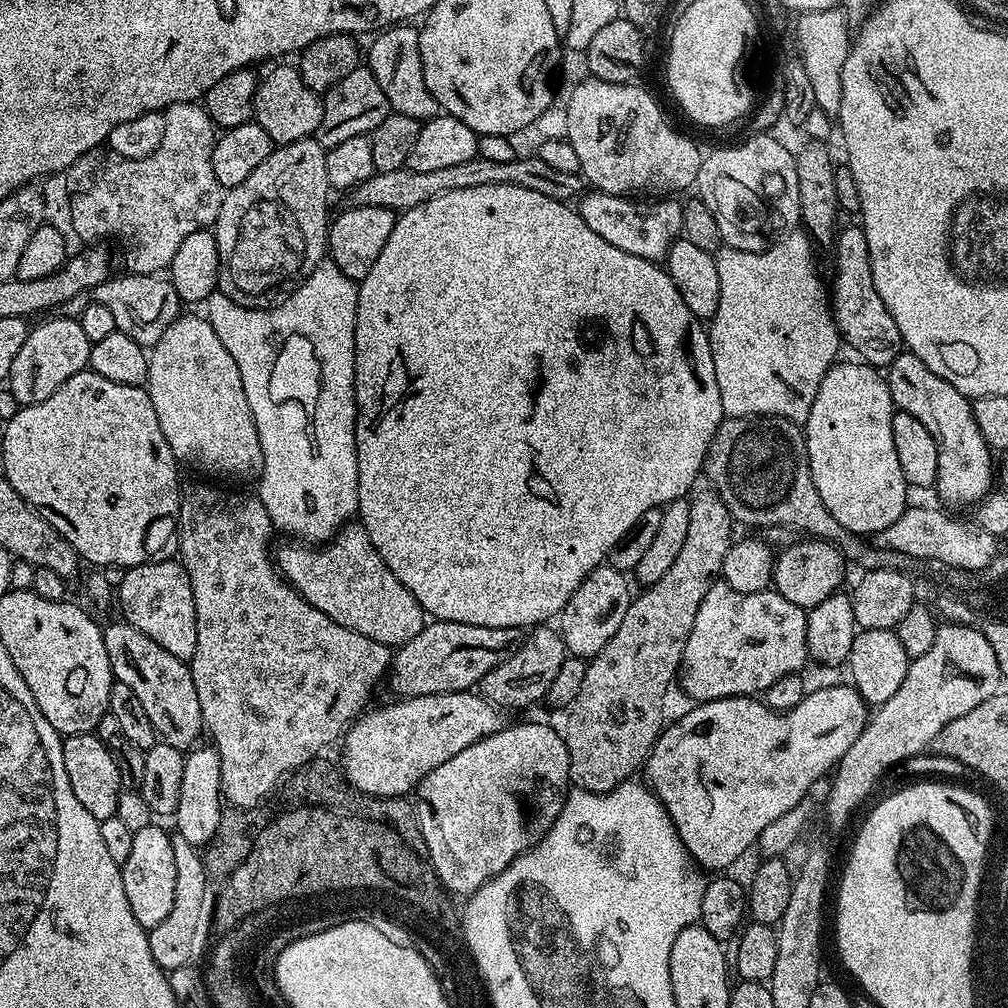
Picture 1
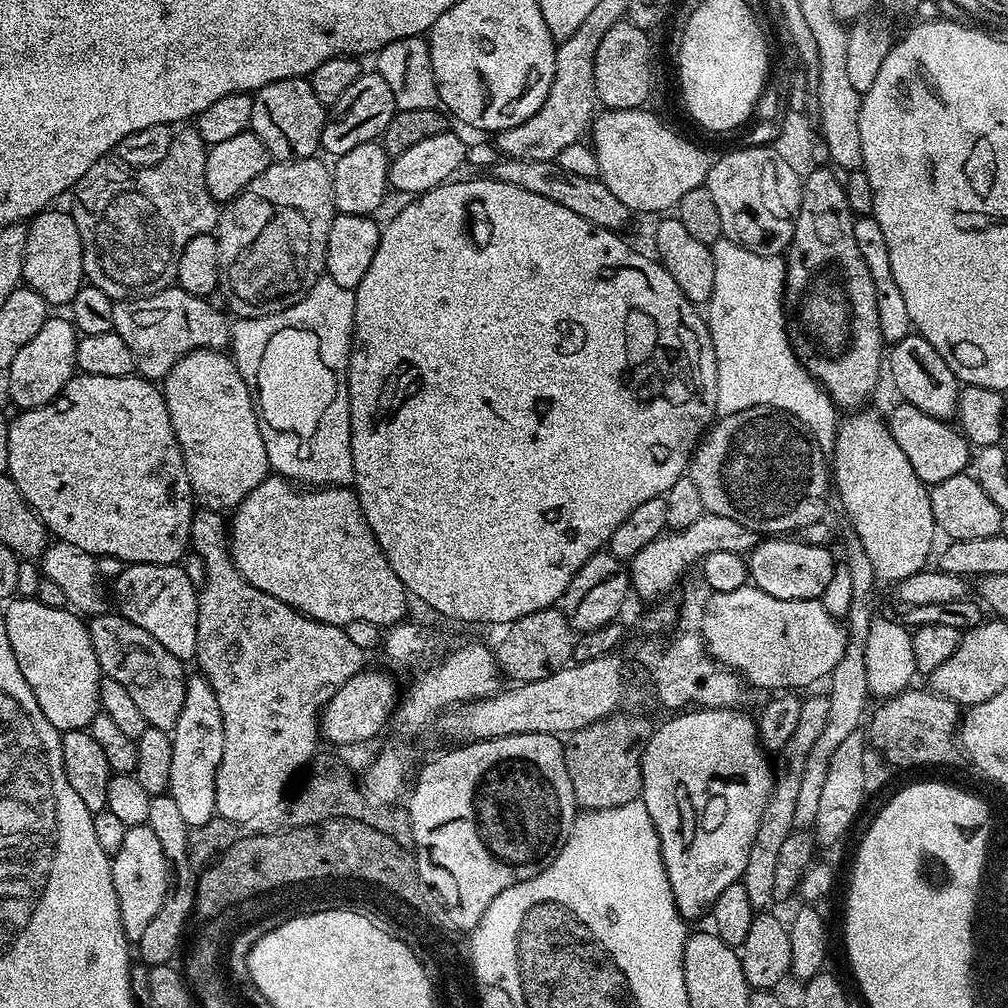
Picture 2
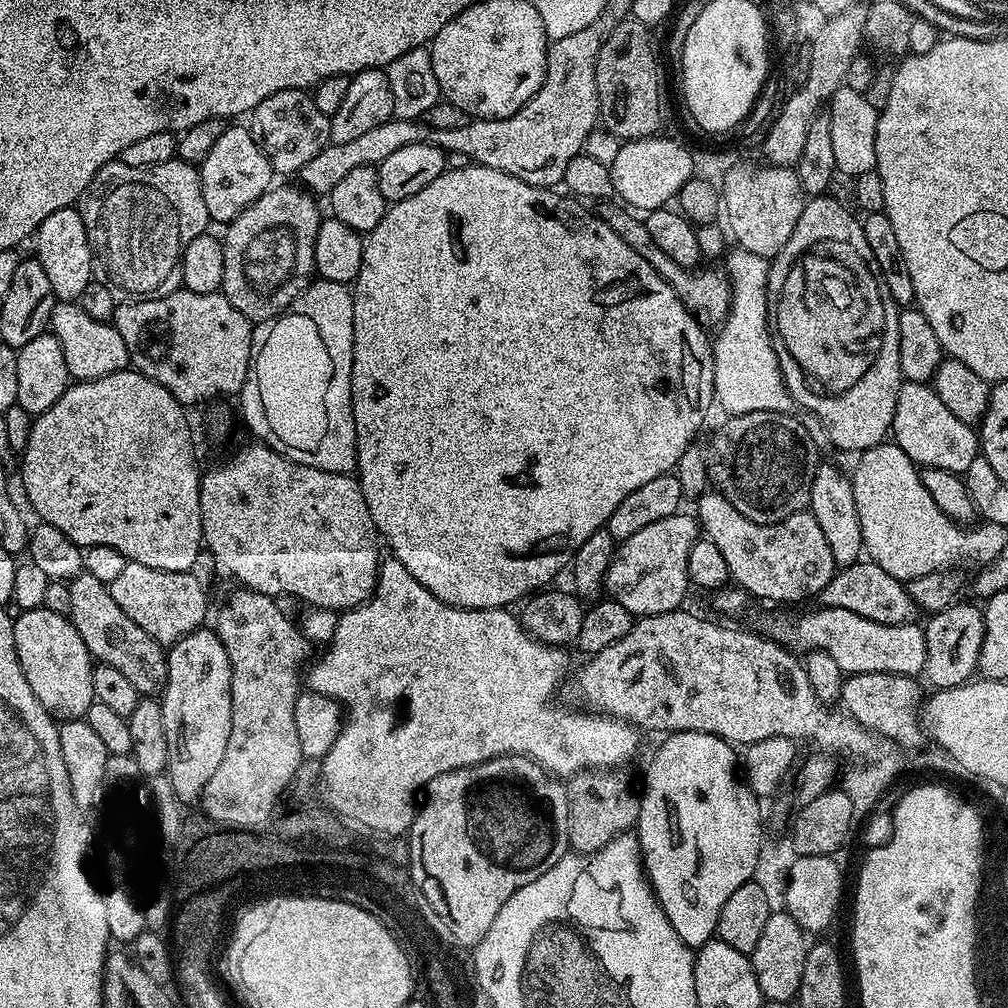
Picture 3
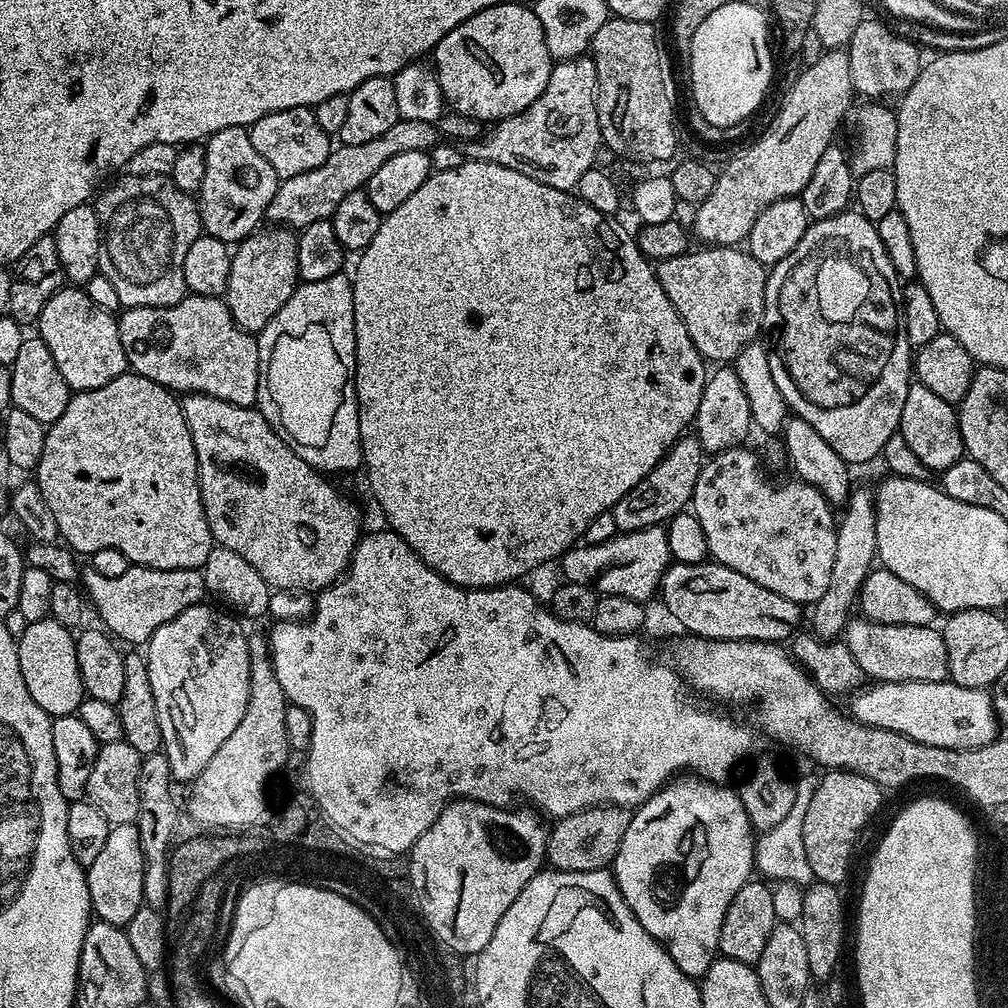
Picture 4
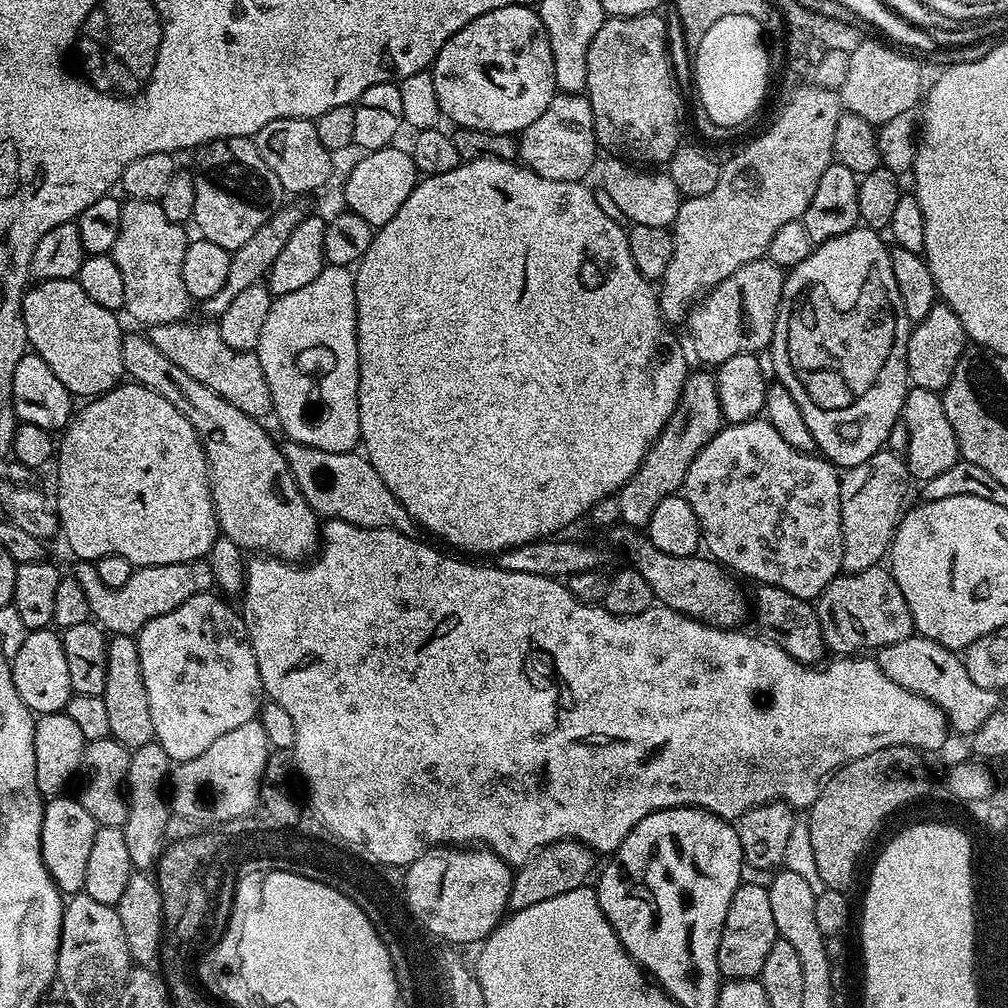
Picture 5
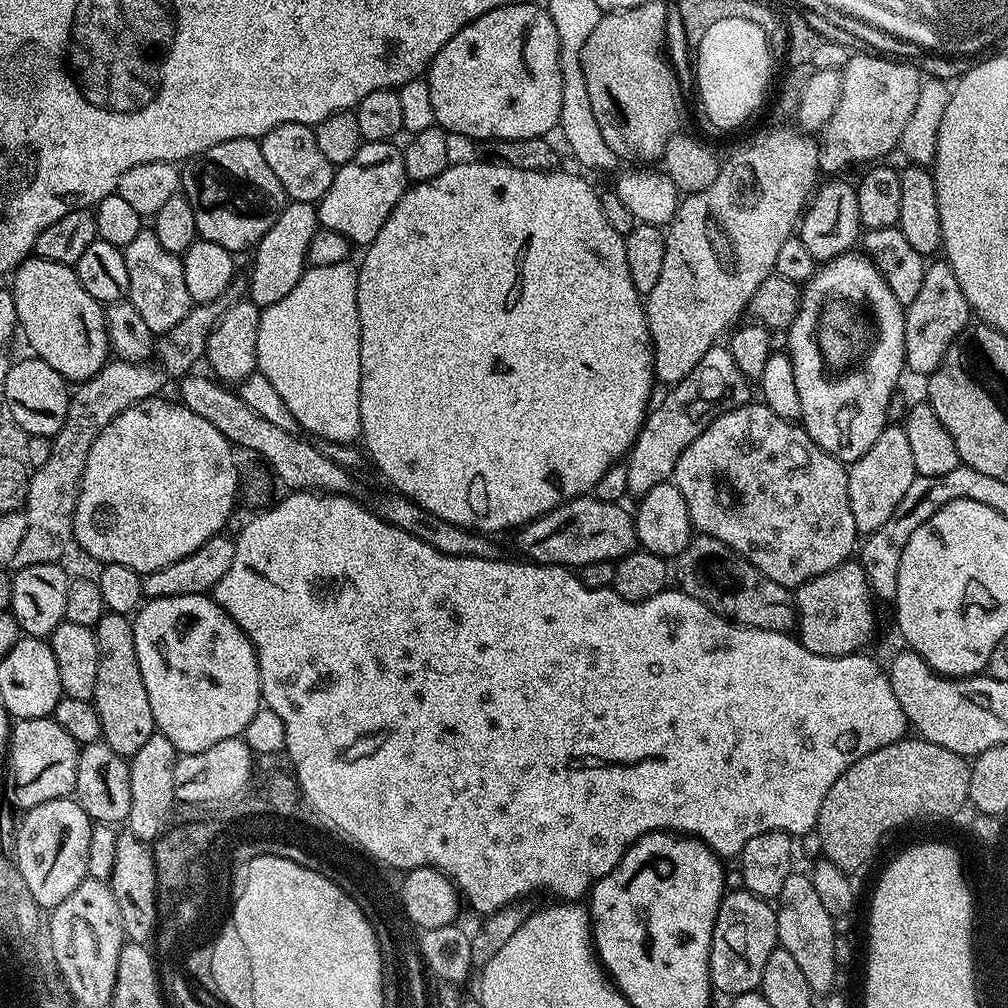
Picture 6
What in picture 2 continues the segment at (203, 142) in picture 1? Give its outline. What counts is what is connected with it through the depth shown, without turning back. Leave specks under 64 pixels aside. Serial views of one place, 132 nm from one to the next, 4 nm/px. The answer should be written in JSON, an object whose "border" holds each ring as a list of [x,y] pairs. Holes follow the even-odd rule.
{"border":[[[188,126],[185,128],[188,128],[185,132],[177,131],[173,135],[170,150],[166,150],[166,158],[162,158],[162,162],[158,162],[149,168],[134,169],[128,167],[127,164],[121,164],[115,158],[101,158],[98,162],[94,162],[94,166],[90,166],[90,170],[86,170],[86,174],[82,174],[82,178],[76,183],[74,189],[76,205],[71,205],[70,211],[72,217],[76,219],[84,247],[84,275],[94,286],[98,286],[98,290],[106,290],[106,294],[113,302],[142,298],[150,294],[158,294],[161,288],[173,287],[176,284],[176,275],[178,274],[178,258],[182,258],[182,250],[186,250],[186,242],[190,242],[190,238],[209,235],[218,223],[218,201],[212,197],[206,186],[208,148],[203,138],[196,132],[195,127]]]}

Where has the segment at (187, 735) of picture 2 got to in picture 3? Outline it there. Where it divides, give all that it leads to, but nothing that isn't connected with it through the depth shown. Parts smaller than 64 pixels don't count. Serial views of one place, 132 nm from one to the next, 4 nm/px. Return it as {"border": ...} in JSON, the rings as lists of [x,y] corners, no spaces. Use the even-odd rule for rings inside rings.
{"border":[[[208,626],[196,628],[167,649],[168,681],[162,693],[162,722],[166,722],[166,774],[181,805],[195,805],[206,782],[226,754],[232,725],[232,667],[226,648]]]}

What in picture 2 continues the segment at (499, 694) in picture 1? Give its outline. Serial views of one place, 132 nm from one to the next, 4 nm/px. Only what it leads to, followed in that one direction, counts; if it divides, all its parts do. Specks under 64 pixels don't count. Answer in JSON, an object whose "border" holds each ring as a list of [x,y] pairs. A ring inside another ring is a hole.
{"border":[[[553,606],[542,610],[534,610],[534,614],[526,614],[522,618],[512,621],[511,624],[507,625],[505,632],[508,633],[501,638],[500,645],[495,645],[494,655],[499,671],[507,679],[508,676],[512,679],[509,681],[534,682],[554,674],[560,668],[567,668],[569,664],[573,663],[572,651],[576,645],[577,633],[573,632],[570,622],[559,607]]]}

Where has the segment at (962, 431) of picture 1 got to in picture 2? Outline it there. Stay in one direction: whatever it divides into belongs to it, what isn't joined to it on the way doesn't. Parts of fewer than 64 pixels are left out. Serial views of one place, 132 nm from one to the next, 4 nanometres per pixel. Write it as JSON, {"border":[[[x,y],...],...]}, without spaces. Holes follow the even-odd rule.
{"border":[[[909,334],[898,343],[891,345],[886,356],[886,372],[892,375],[896,388],[900,391],[899,399],[910,406],[918,406],[922,414],[930,414],[939,420],[951,421],[956,415],[956,403],[962,387],[954,370],[946,366],[946,358],[926,342],[919,334]]]}

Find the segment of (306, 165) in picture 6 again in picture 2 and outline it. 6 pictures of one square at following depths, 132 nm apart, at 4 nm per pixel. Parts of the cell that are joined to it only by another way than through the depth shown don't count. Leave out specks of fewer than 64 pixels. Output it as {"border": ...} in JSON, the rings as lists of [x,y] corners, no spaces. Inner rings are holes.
{"border":[[[295,76],[262,86],[252,96],[251,132],[266,146],[273,161],[304,160],[321,151],[320,135],[324,129],[326,105],[314,98],[307,79]]]}

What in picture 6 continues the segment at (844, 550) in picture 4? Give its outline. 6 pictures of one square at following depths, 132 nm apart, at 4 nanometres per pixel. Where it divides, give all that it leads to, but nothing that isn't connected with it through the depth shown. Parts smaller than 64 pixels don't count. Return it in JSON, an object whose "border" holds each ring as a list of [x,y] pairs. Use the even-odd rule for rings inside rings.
{"border":[[[885,424],[874,446],[870,446],[862,458],[851,461],[847,469],[850,510],[854,514],[857,533],[867,534],[886,526],[886,518],[894,514],[894,506],[902,502],[902,494],[910,490],[910,482],[917,477],[906,430],[899,424]]]}

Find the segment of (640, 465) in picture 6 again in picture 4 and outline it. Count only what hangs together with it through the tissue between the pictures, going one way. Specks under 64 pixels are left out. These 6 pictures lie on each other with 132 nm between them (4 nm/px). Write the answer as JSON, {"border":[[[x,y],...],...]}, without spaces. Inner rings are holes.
{"border":[[[685,434],[673,444],[672,449],[634,486],[622,497],[614,507],[617,533],[633,532],[649,528],[655,524],[664,526],[669,520],[674,519],[678,513],[685,511],[691,505],[694,494],[694,482],[698,482],[700,466],[706,459],[706,453],[695,435]]]}

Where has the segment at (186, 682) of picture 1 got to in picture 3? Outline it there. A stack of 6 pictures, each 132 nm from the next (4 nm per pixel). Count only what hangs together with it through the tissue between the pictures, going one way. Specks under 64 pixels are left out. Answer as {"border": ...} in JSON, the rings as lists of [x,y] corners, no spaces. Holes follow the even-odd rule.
{"border":[[[82,571],[67,581],[70,590],[70,619],[74,630],[82,634],[86,650],[93,661],[114,666],[140,692],[141,697],[156,698],[163,693],[168,681],[168,654],[165,645],[160,644],[138,622],[126,618],[118,602],[110,594],[108,585],[98,582],[89,572]]]}

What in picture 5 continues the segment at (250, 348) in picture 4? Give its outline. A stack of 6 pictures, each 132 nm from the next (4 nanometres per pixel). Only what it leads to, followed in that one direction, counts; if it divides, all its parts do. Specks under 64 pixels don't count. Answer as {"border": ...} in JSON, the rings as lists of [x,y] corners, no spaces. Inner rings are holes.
{"border":[[[182,319],[173,324],[151,325],[150,338],[154,342],[154,346],[158,346],[158,350],[162,350],[162,354],[166,354],[166,358],[170,358],[170,362],[174,362],[174,366],[186,370],[186,374],[190,374],[190,378],[198,378],[198,382],[202,382],[202,386],[214,390],[214,394],[218,394],[222,398],[226,398],[226,402],[238,406],[238,410],[242,410],[242,414],[257,418],[264,418],[264,415],[269,415],[272,412],[270,386],[266,382],[266,374],[262,374],[262,362],[256,357],[255,351],[239,352],[226,346],[226,342],[222,342],[220,329],[215,323],[188,323],[187,319]]]}

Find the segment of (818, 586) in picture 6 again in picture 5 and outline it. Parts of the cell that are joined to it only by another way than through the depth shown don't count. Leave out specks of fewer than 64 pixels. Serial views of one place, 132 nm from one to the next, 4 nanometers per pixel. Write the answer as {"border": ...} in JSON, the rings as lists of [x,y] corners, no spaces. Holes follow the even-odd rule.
{"border":[[[877,566],[861,572],[841,574],[826,586],[826,590],[815,601],[818,622],[822,626],[822,638],[825,649],[832,654],[864,654],[867,648],[879,650],[894,642],[902,642],[902,638],[910,638],[914,634],[914,618],[910,614],[910,606],[906,598],[902,598],[902,590],[887,567]]]}

